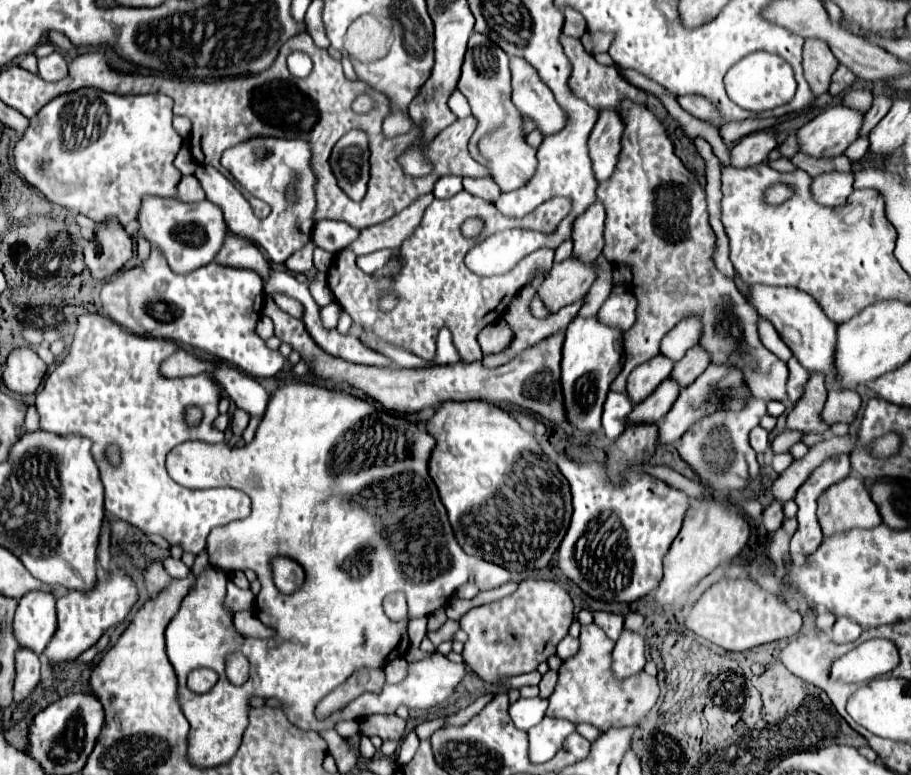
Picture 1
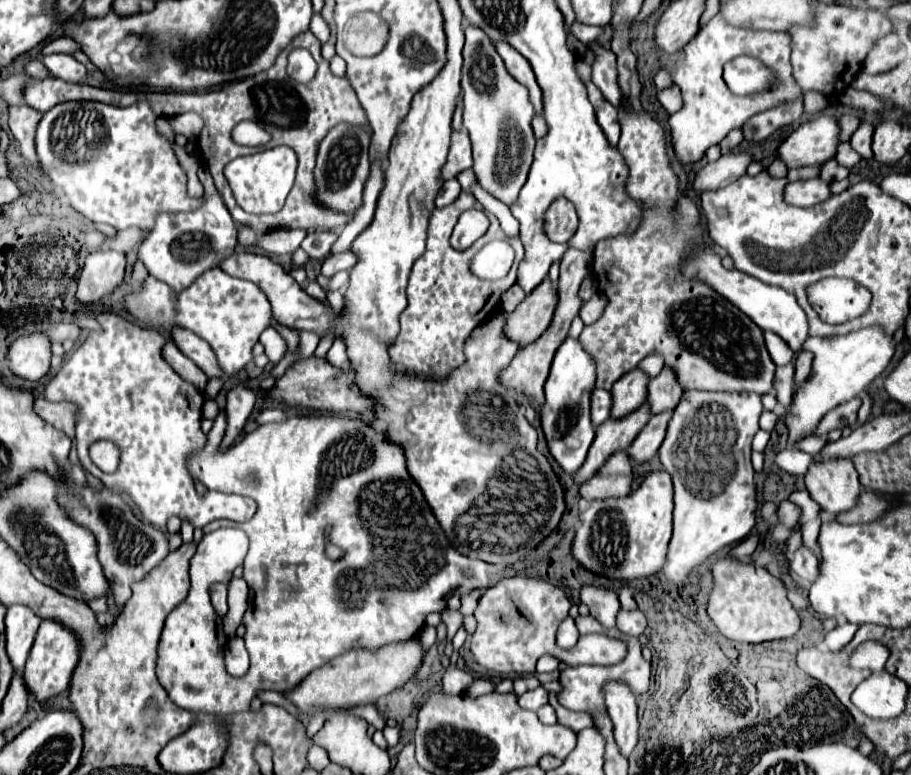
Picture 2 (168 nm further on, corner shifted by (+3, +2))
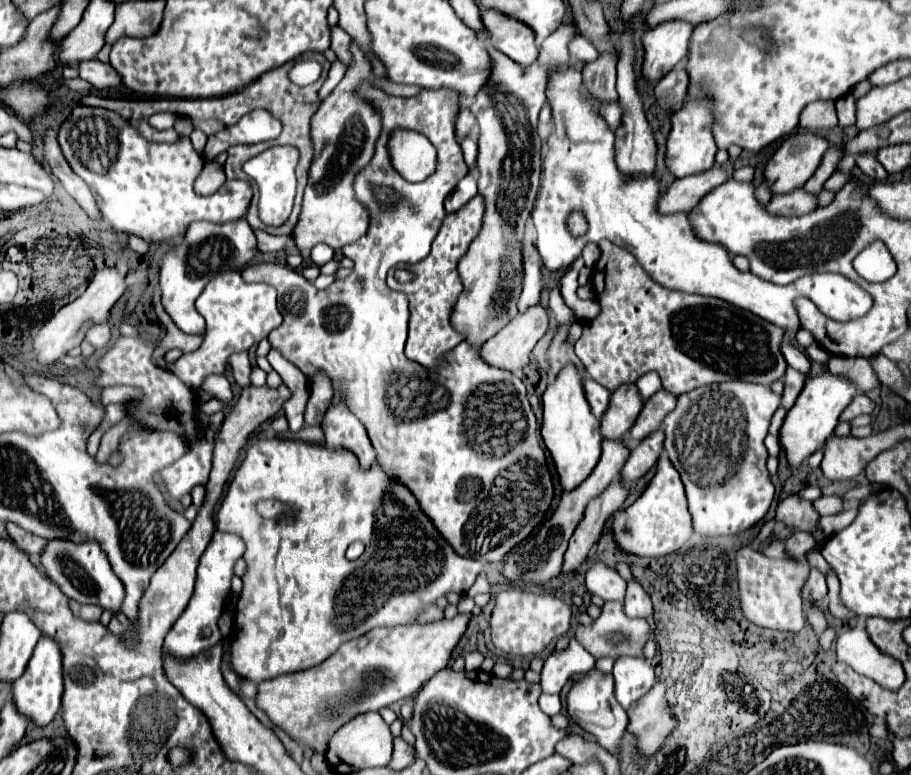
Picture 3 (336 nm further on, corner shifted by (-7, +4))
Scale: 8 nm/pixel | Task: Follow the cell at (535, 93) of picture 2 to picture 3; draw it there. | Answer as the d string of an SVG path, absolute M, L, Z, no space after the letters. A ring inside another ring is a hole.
M480 9L480 17L490 33L494 49L502 51L520 65L536 61L538 49L534 45L534 33L528 25L520 25L520 21L512 21L510 17L504 17L504 13L496 13L496 9Z

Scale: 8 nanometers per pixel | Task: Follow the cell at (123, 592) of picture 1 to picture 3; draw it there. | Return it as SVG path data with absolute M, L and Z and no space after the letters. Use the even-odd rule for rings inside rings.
M40 637L36 643L36 653L32 655L32 661L28 663L28 669L24 671L24 677L20 681L12 683L12 701L18 713L22 713L26 719L30 719L36 727L46 727L56 713L60 711L60 697L64 693L62 683L62 653L54 639Z

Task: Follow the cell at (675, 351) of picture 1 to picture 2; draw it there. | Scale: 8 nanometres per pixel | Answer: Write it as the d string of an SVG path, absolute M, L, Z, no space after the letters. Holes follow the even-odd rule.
M648 355L646 359L642 359L642 363L638 363L638 367L642 367L642 371L646 371L650 377L656 377L664 367L662 355Z

